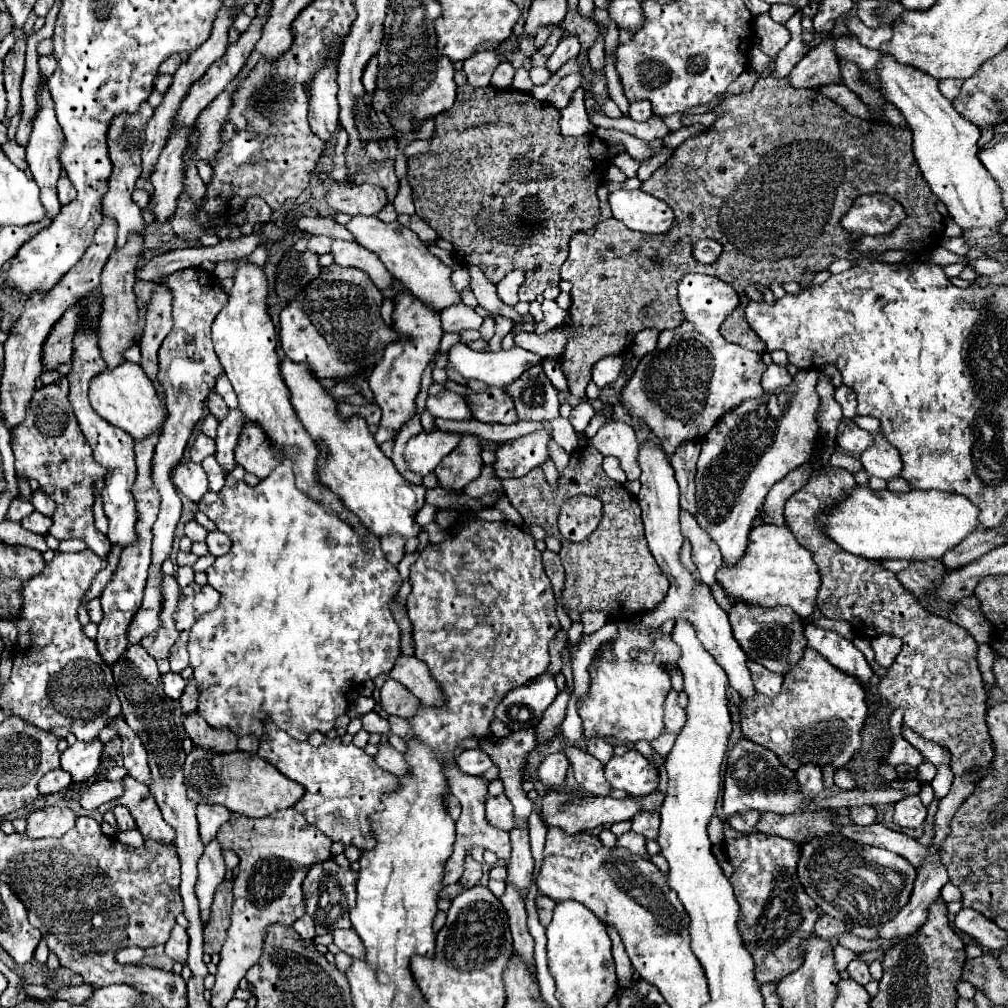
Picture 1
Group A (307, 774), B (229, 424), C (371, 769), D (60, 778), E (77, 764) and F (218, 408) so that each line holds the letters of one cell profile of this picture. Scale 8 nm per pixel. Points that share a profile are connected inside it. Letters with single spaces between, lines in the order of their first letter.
A C
B
D
E
F

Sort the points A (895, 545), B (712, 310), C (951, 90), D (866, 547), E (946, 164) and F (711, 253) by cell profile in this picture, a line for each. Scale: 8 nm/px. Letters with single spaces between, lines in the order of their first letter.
A D
B
C
E
F

